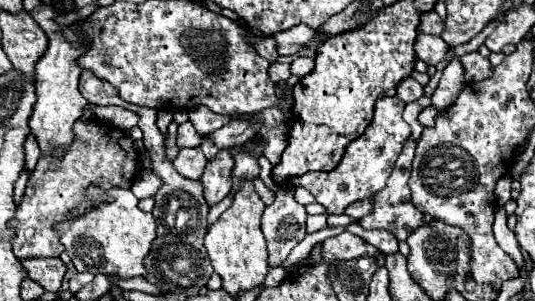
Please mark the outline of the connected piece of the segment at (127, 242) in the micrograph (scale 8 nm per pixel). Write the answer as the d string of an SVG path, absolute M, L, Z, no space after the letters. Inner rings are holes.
M88 187L88 199L100 199L102 195L112 195L114 203L102 203L100 207L90 209L86 215L70 219L56 225L56 233L66 247L76 271L80 273L102 273L116 275L120 279L128 277L146 277L144 257L150 253L152 241L156 239L156 219L150 213L138 209L138 199L128 189L110 189L102 191L100 187Z

